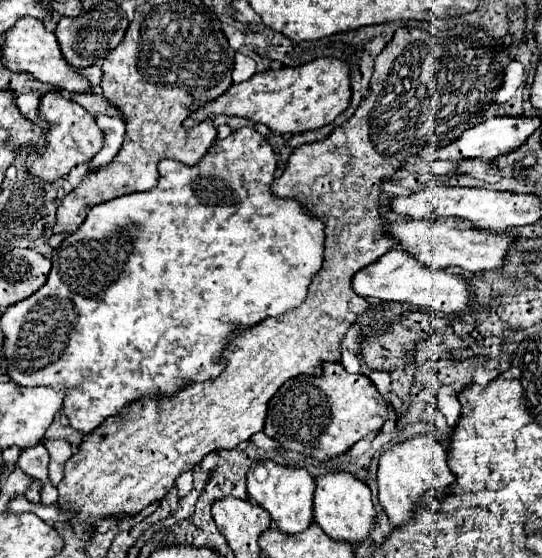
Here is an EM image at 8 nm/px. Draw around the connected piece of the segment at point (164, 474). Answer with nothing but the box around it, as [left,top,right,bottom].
[57,26,511,540]

